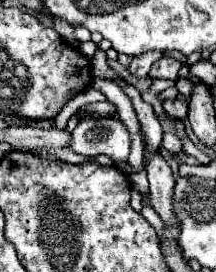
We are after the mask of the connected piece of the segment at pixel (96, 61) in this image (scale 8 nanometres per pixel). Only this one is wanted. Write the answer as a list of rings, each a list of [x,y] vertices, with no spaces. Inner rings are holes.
[[[97,49],[97,53],[91,57],[91,69],[93,69],[93,75],[97,75],[97,77],[117,79],[117,75],[107,65],[107,55],[103,49]]]

